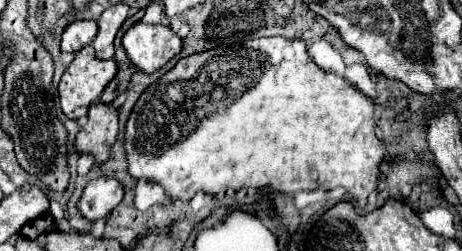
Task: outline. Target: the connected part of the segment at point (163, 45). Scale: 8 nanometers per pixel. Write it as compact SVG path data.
M137 22L125 32L123 48L127 52L127 58L141 72L151 74L181 52L181 38L169 26L147 26L143 22Z

